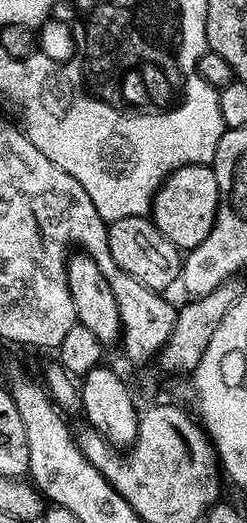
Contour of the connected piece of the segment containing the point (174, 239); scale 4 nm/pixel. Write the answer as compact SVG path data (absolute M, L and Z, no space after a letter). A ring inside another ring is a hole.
M182 165L174 169L163 181L163 186L151 198L150 218L155 226L180 251L197 248L205 235L213 231L213 223L217 215L217 175L211 165Z

